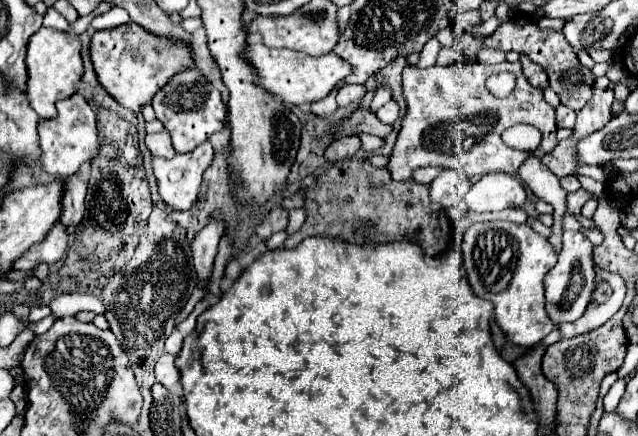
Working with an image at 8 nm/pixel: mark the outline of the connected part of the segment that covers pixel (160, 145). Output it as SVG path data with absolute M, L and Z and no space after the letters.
M164 129L162 133L156 135L146 135L146 147L152 151L152 155L156 157L164 157L164 159L172 159L176 155L172 143L170 143L170 135Z

